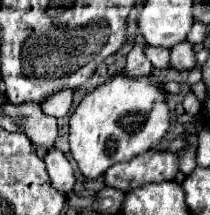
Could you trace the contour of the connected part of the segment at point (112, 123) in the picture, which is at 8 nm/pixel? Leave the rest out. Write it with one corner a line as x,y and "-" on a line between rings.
112,76
106,84
84,96
70,116
70,152
86,178
102,176
110,166
128,162
134,156
148,152
164,138
170,128
170,110
166,94
154,76
128,80
126,76

